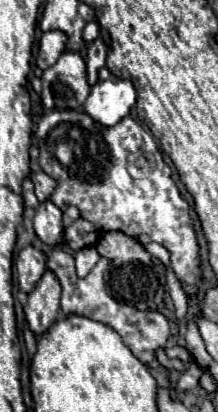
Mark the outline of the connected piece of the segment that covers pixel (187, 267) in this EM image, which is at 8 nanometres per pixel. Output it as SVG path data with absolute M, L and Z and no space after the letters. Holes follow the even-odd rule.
M53 111L41 117L35 139L41 151L41 169L57 181L57 189L51 195L51 201L57 207L77 207L81 217L91 221L101 233L123 231L141 245L163 245L171 253L173 271L177 273L185 293L197 293L201 269L189 205L171 179L171 169L163 161L157 143L137 121L125 117L117 127L101 127L81 111ZM59 139L73 139L73 167L57 159Z

